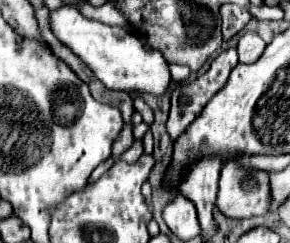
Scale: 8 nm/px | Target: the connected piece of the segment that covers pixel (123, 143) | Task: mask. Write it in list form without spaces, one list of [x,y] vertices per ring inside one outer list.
[[[124,124],[122,131],[115,141],[112,148],[112,157],[119,157],[123,152],[125,152],[132,144],[134,139],[132,137],[132,129],[128,125]]]

